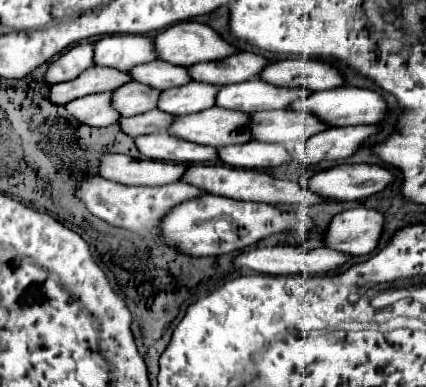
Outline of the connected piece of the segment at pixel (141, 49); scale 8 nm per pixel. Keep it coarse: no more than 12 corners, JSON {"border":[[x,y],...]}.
{"border":[[104,36],[94,64],[130,70],[154,60],[150,36]]}

